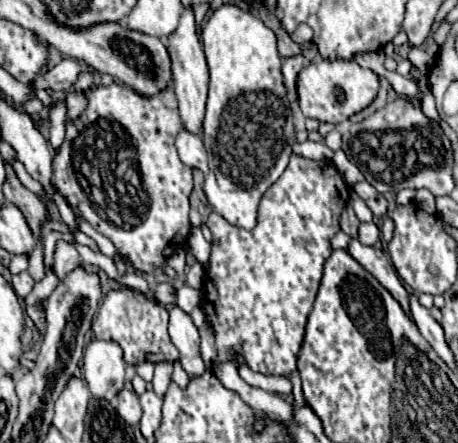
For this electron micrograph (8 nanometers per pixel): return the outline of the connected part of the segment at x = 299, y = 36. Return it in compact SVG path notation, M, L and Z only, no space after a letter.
M298 25L296 31L290 35L294 43L298 45L304 45L304 43L310 43L312 41L312 29L308 29L308 25Z

